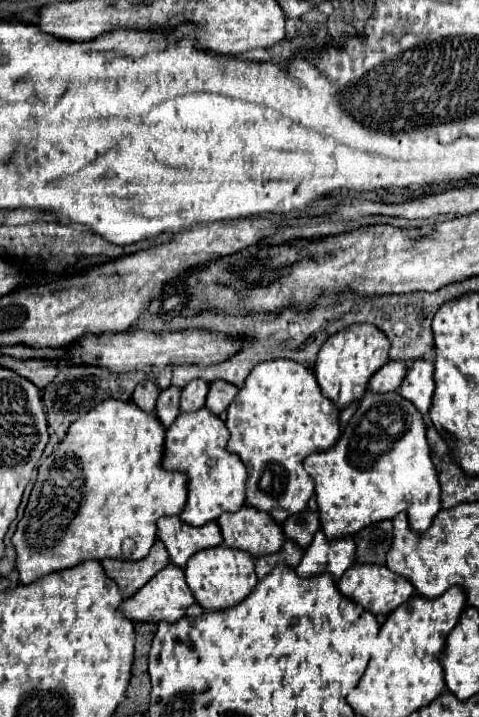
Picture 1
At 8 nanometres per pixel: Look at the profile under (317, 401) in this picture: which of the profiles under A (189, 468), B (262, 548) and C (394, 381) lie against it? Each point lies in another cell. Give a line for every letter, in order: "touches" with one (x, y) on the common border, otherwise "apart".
A: touches (238, 458)
B: touches (264, 512)
C: apart

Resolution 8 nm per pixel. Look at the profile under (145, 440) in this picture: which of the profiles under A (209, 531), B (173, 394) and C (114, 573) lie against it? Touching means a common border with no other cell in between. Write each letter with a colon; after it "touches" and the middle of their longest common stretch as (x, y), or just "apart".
A: touches (158, 519)
B: touches (159, 420)
C: touches (130, 560)

